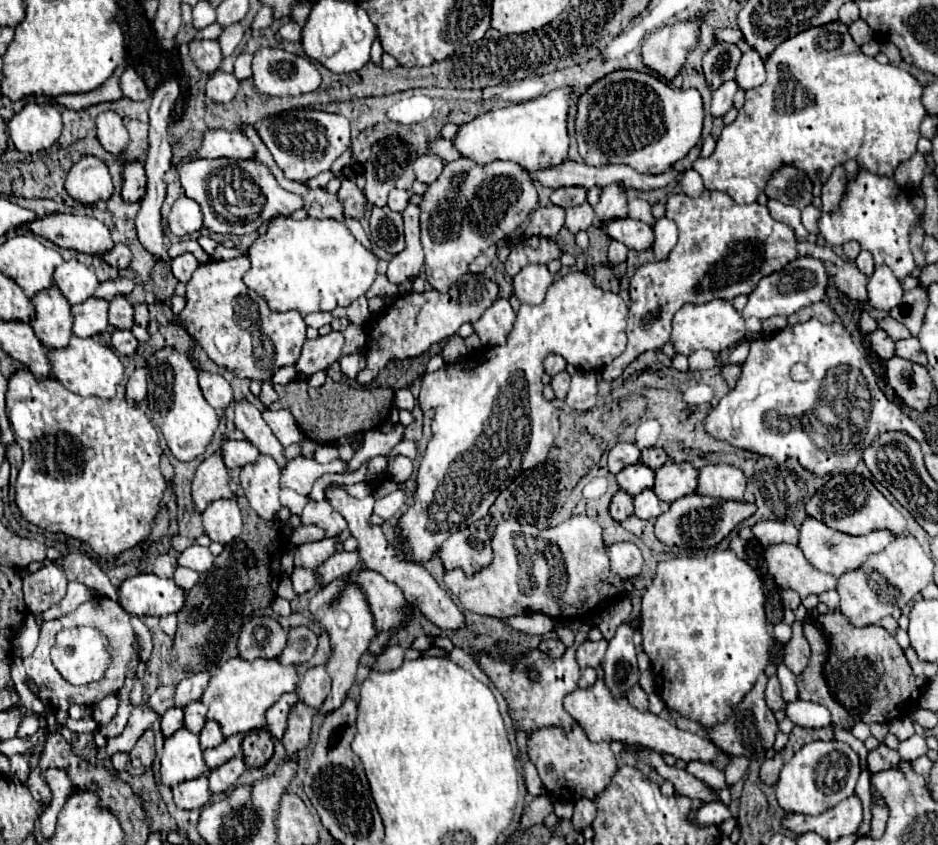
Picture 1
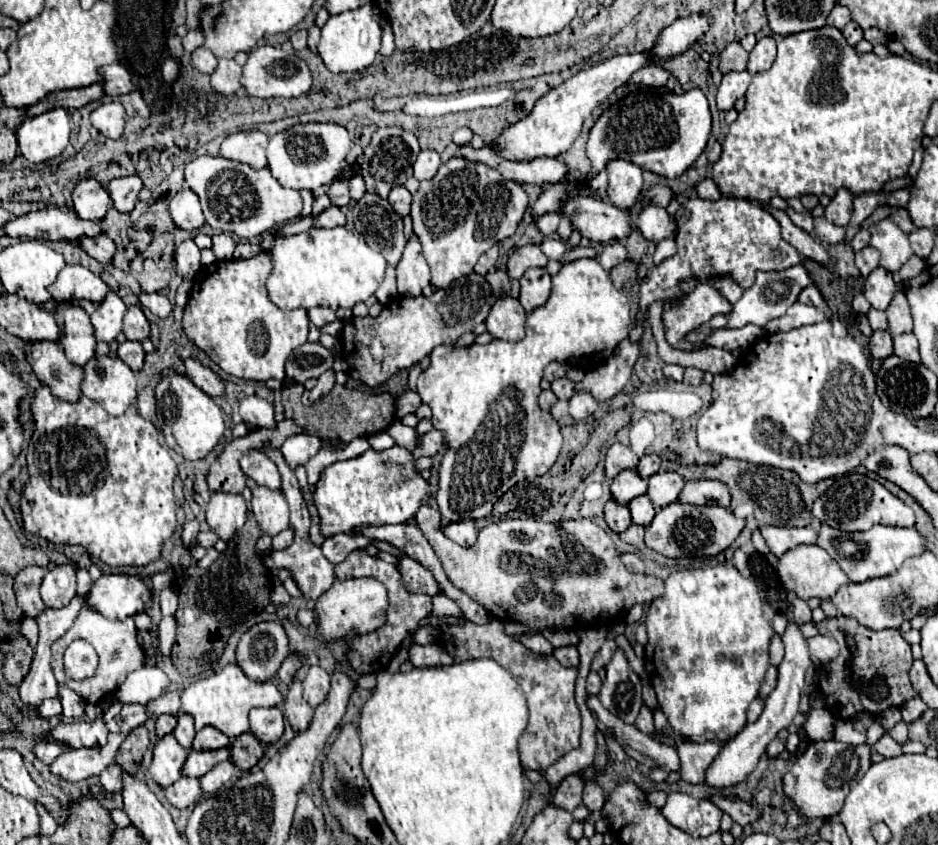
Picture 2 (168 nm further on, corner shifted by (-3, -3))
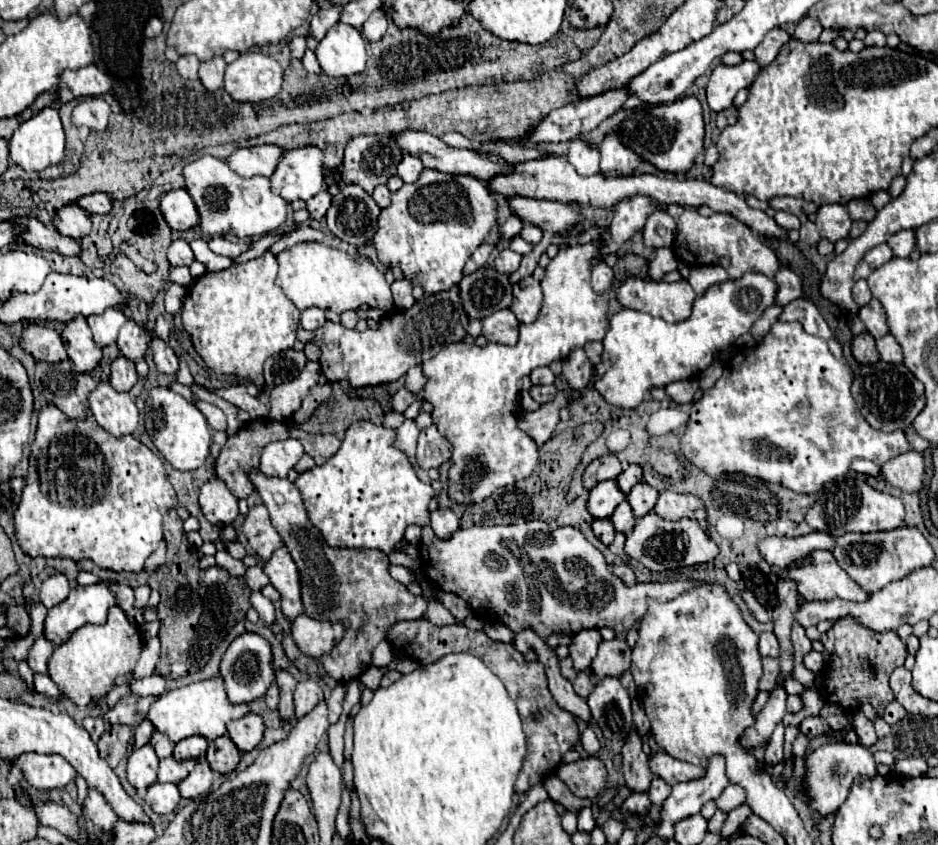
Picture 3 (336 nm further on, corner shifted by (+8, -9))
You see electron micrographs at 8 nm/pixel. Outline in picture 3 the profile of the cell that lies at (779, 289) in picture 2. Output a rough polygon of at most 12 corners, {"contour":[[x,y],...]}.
{"contour":[[760,272],[710,286],[676,324],[610,318],[588,386],[634,410],[704,372],[774,304]]}

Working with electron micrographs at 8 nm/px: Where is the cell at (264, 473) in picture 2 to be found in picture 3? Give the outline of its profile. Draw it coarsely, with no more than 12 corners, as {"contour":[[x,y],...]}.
{"contour":[[252,472],[300,572],[304,614],[342,622],[320,658],[340,684],[428,602],[380,550],[328,546],[298,488]]}

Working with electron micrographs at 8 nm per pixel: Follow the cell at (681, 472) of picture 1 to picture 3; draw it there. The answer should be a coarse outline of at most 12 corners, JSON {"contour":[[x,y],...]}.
{"contour":[[636,484],[628,504],[636,518],[646,516],[658,498],[648,484]]}

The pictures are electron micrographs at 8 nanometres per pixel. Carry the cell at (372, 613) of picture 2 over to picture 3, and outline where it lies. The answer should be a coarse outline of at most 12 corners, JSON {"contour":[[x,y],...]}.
{"contour":[[306,614],[292,622],[292,640],[310,658],[332,650],[344,626]]}

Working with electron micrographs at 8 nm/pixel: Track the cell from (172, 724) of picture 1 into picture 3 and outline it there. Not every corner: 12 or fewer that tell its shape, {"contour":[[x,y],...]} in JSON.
{"contour":[[140,722],[134,728],[134,746],[148,744],[154,732],[152,722]]}

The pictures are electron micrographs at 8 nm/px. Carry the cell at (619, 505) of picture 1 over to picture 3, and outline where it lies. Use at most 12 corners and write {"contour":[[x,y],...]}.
{"contour":[[594,520],[594,534],[610,546],[616,534],[610,520]]}

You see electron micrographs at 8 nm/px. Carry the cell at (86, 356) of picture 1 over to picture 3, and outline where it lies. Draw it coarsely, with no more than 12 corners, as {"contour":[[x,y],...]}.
{"contour":[[108,382],[90,394],[96,422],[116,438],[136,434],[140,412]]}

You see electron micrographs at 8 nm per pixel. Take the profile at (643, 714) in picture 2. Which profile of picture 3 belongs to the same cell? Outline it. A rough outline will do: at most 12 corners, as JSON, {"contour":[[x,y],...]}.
{"contour":[[636,732],[622,758],[626,786],[648,792],[654,774]]}

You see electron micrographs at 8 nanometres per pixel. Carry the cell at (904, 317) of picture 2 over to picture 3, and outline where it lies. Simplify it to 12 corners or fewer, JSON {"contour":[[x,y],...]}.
{"contour":[[872,298],[858,312],[874,338],[888,334],[882,304]]}

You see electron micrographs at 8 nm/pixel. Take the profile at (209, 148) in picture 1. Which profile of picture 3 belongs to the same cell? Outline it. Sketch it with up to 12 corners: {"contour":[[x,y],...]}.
{"contour":[[280,146],[236,150],[226,162],[240,176],[270,178],[284,150]]}

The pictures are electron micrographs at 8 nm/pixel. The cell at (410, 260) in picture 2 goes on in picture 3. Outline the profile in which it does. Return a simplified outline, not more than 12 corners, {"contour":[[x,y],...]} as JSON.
{"contour":[[396,280],[392,284],[394,304],[406,310],[414,304],[412,282]]}

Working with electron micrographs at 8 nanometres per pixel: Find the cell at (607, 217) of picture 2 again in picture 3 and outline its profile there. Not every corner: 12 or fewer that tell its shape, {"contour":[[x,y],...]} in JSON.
{"contour":[[508,198],[512,214],[544,232],[578,224],[568,204]]}

